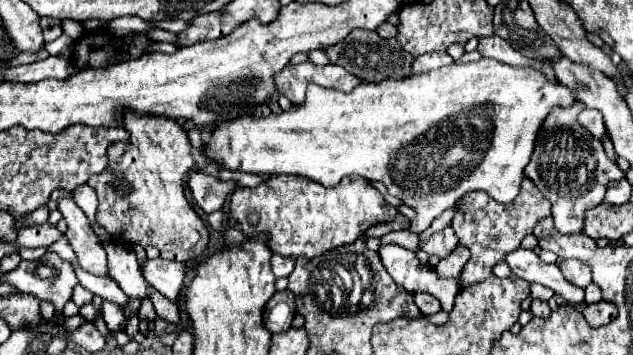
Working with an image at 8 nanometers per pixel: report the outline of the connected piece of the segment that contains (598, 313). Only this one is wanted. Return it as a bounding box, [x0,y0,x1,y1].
[583,300,617,328]

